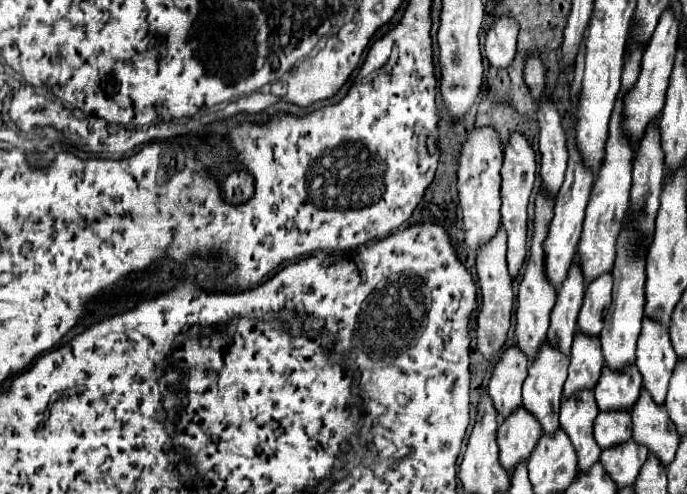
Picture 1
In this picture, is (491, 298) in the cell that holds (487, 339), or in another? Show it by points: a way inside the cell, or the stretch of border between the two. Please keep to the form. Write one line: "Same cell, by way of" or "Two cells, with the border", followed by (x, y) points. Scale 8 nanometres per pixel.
Same cell, by way of (482, 319)

